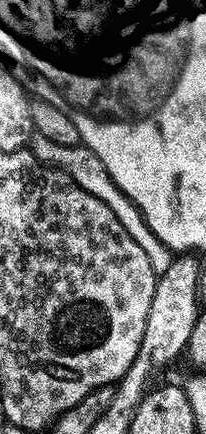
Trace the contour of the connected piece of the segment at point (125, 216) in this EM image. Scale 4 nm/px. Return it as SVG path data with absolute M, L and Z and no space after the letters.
M38 132L32 133L27 146L35 154L37 160L43 161L45 164L51 164L54 167L63 168L81 189L87 190L89 194L94 194L105 205L111 207L112 212L119 218L119 222L123 224L123 228L131 234L139 246L143 247L143 252L151 260L152 269L158 275L167 270L173 259L173 253L165 244L159 242L158 236L145 223L141 211L119 190L97 154L82 144L75 147L62 146L59 143L52 142L51 138L46 138Z

